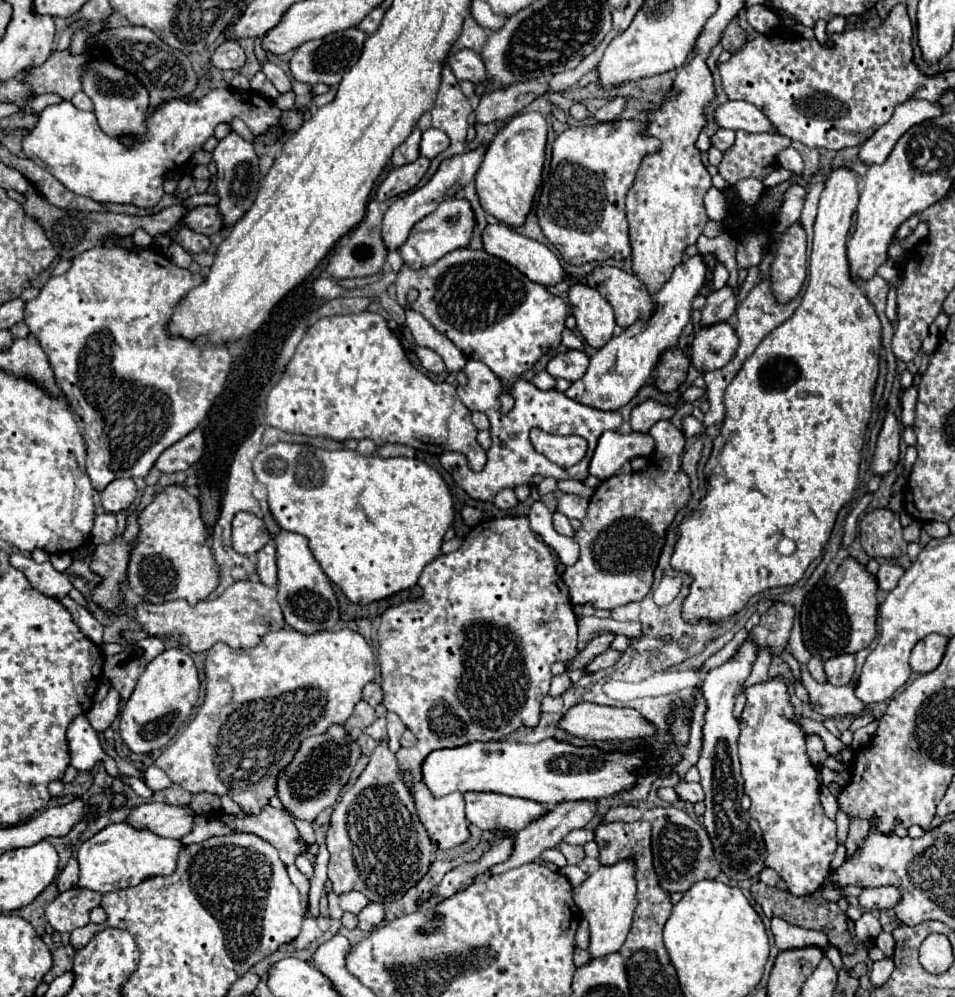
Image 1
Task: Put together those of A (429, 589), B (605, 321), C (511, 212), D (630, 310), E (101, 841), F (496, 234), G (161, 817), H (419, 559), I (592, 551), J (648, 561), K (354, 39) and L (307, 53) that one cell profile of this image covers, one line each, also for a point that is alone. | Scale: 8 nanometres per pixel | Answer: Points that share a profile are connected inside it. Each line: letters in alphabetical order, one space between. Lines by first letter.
A
B
C
D
E
F
G
H
I J
K L

